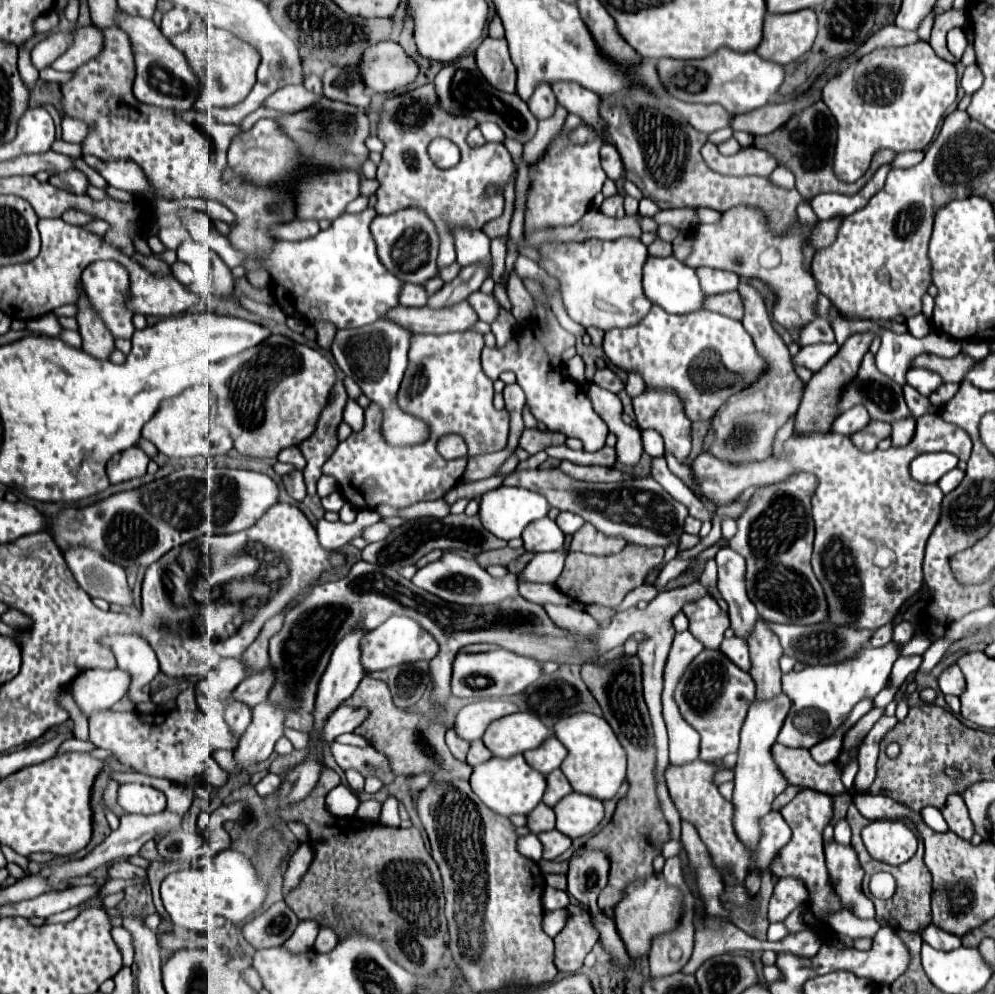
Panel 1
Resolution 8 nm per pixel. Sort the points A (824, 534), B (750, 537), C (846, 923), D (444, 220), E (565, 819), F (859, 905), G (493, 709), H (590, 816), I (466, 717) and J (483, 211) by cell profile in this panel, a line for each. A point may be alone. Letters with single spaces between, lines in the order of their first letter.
A
B
C
D J
E H
F
G I

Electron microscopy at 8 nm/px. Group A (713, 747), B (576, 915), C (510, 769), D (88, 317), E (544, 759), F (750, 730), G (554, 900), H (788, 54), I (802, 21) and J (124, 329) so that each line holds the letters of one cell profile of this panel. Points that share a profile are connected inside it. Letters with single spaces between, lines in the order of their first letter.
A
B
C
D
E
F
G
H I
J

